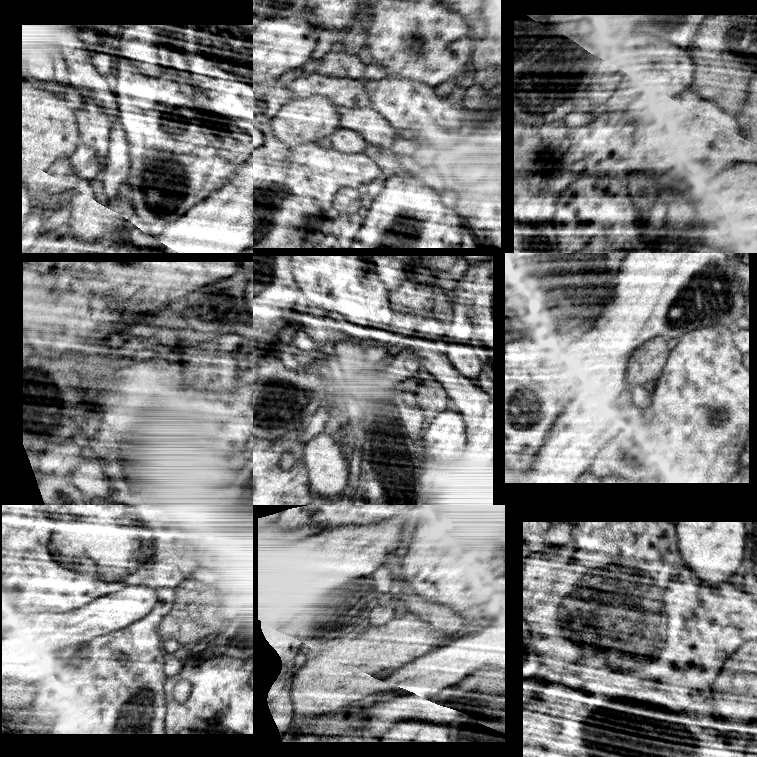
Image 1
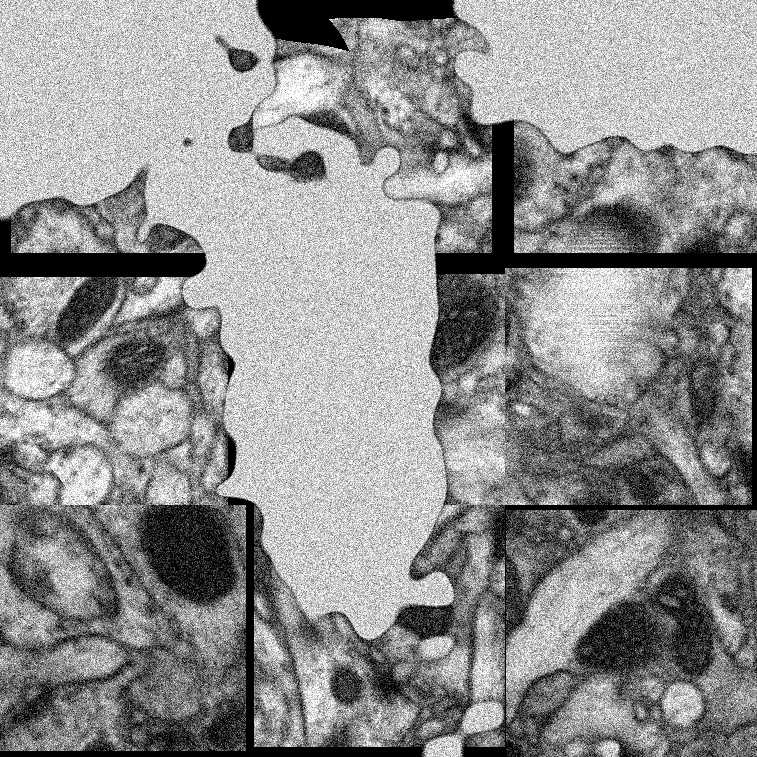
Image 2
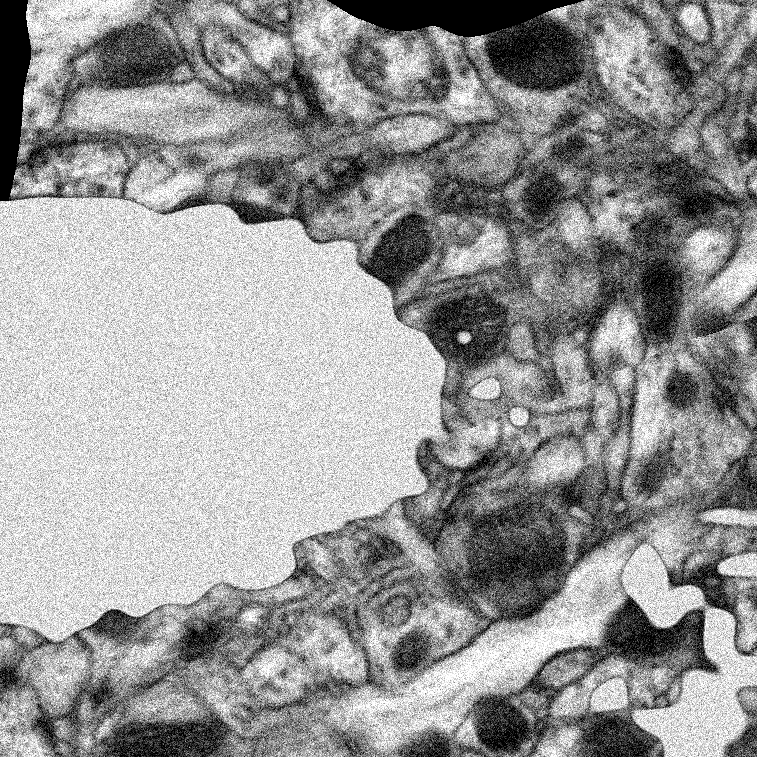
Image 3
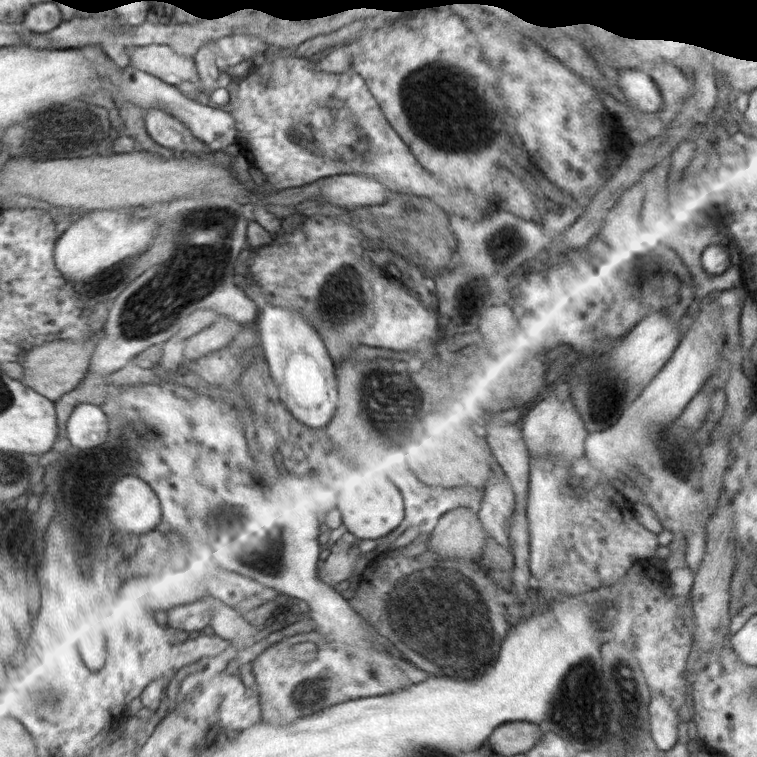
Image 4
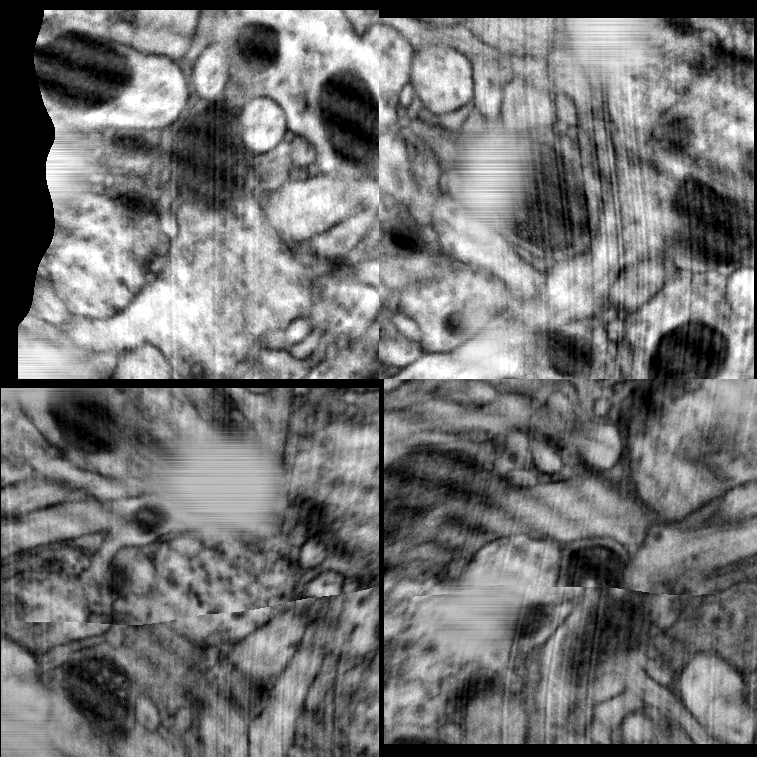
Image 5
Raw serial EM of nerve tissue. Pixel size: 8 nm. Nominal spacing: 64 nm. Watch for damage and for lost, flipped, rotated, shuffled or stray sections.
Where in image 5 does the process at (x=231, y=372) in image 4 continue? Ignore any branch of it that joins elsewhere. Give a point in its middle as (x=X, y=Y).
(x=638, y=731)

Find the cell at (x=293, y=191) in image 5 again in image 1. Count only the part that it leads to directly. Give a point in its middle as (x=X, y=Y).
(x=304, y=120)

